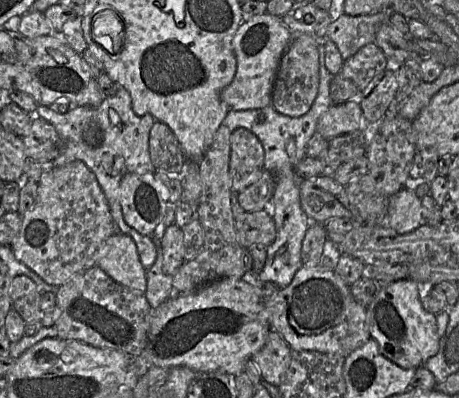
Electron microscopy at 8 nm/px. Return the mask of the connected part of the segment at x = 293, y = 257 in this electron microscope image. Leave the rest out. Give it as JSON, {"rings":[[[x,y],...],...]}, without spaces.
{"rings":[[[324,41],[319,44],[319,87],[318,94],[310,110],[300,117],[289,117],[278,113],[272,104],[261,109],[229,110],[222,124],[230,131],[239,127],[254,133],[264,148],[264,169],[275,177],[275,191],[272,198],[274,204],[273,220],[277,236],[267,247],[267,259],[263,270],[257,274],[258,279],[275,283],[280,288],[287,287],[297,271],[303,267],[301,259],[302,243],[310,226],[310,219],[303,211],[300,203],[299,182],[296,173],[297,165],[306,157],[308,141],[316,134],[316,126],[320,116],[332,105],[330,82],[333,75],[325,66]]]}

